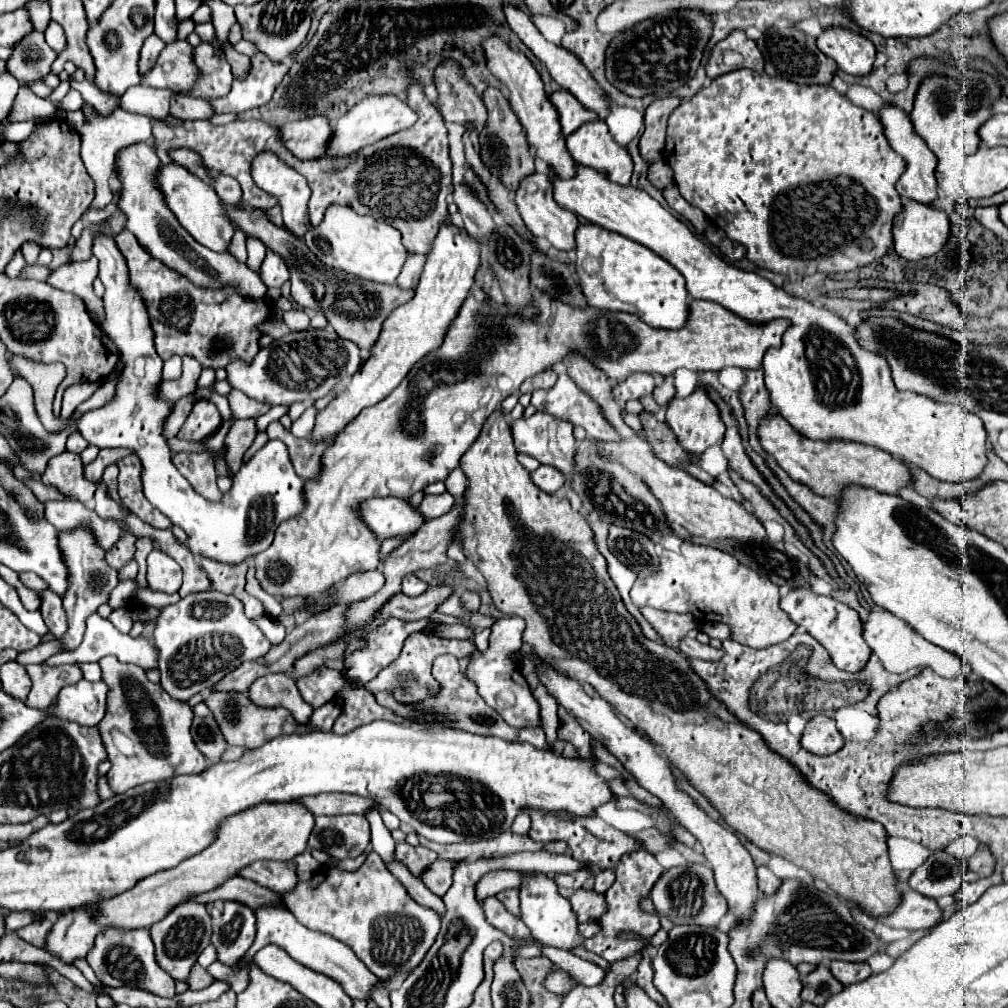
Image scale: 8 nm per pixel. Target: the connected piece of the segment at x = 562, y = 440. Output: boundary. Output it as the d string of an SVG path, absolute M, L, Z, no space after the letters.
M536 412L532 418L520 418L520 420L512 420L510 422L510 430L512 430L512 438L516 444L518 452L524 452L528 456L534 456L538 462L542 464L550 464L554 468L558 468L562 474L572 474L574 468L574 434L572 434L572 424L558 420L554 416L546 416L544 412Z

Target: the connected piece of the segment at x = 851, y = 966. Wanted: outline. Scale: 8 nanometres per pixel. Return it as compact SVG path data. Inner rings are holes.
M832 962L832 974L838 982L842 982L844 986L850 986L850 984L856 984L856 982L862 982L866 980L872 970L866 962L862 964L854 964L854 962Z

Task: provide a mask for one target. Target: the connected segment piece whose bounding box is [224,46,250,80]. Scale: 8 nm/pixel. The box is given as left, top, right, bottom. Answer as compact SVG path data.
M230 46L224 54L226 54L226 58L228 58L230 66L232 66L232 76L234 76L236 80L246 78L248 72L250 72L250 58L244 56L244 54L238 54L232 46Z

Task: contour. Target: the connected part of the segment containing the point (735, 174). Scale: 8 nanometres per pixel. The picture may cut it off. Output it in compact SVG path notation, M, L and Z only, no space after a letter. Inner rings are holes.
M740 68L734 72L722 74L710 80L706 86L702 86L692 98L684 98L678 110L670 114L664 158L674 172L674 184L678 186L684 200L700 208L716 228L726 232L730 240L742 244L746 248L746 258L754 262L758 268L766 268L770 272L784 274L784 276L816 274L816 272L834 276L838 272L850 272L850 270L856 270L856 268L862 268L880 260L892 246L892 220L902 210L902 202L894 186L898 178L904 174L906 164L902 156L898 156L890 148L884 136L880 118L852 104L846 96L838 94L832 86L800 86L788 80L770 78L768 74L756 72L750 68Z

